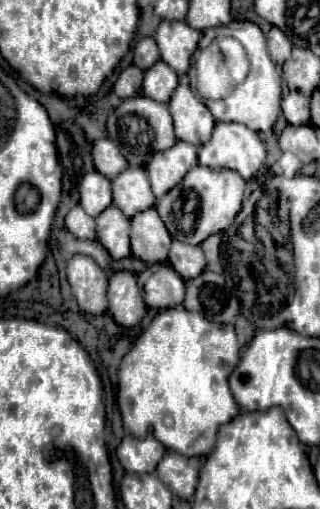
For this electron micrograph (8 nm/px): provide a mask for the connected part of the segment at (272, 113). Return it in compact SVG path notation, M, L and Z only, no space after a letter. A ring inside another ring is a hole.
M235 21L235 23L229 23L227 27L203 31L201 39L213 39L217 35L231 35L231 37L241 41L241 45L247 51L251 71L249 71L243 85L239 85L229 97L217 101L217 111L211 111L213 117L217 121L233 121L233 123L247 125L253 131L261 131L261 133L269 131L281 113L281 79L279 79L279 73L275 69L275 63L271 61L271 57L267 53L267 43L265 43L263 31L251 21Z

